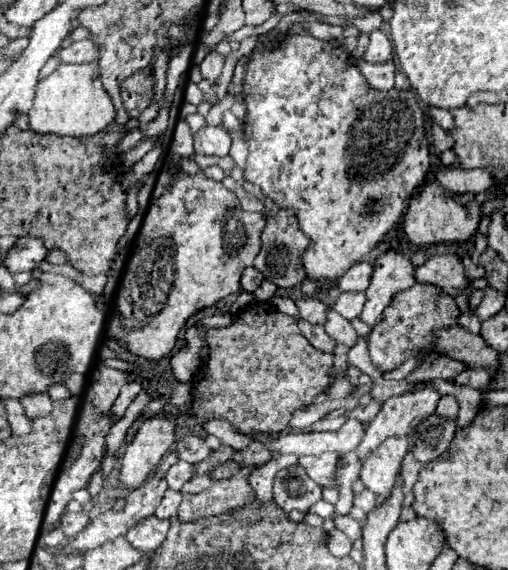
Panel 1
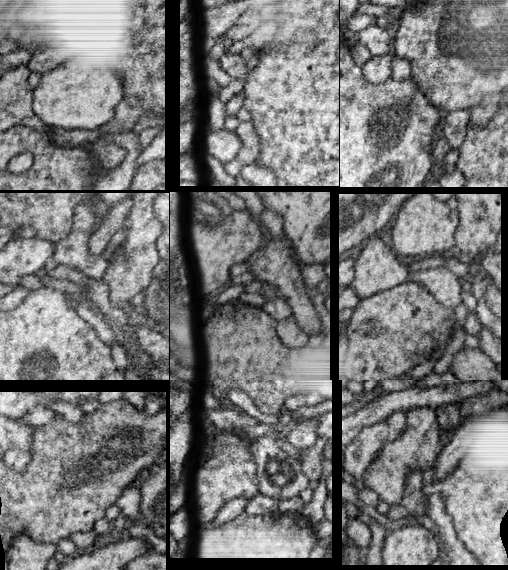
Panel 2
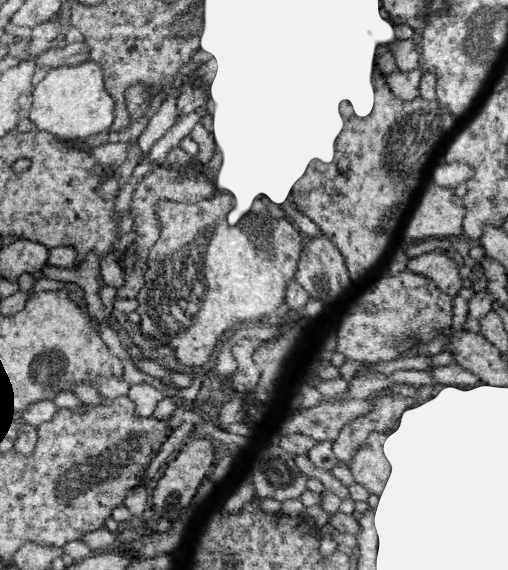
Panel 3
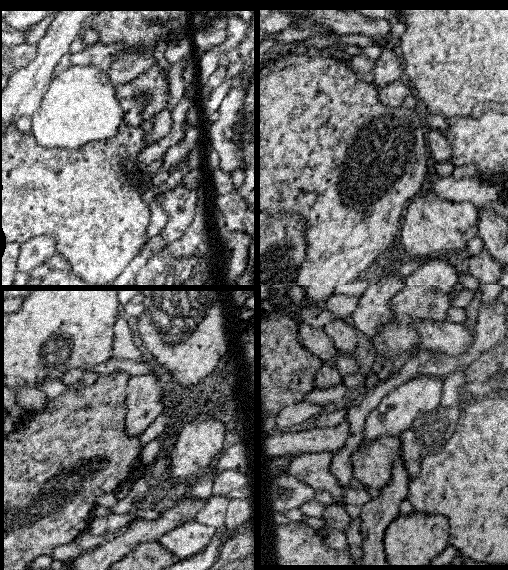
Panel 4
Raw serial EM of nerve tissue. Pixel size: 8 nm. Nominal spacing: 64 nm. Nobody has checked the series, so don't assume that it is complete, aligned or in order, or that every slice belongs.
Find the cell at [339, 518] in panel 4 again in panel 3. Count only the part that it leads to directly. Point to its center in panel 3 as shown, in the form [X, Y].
[346, 524]

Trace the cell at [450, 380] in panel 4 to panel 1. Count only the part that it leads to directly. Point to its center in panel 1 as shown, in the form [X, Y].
[449, 405]

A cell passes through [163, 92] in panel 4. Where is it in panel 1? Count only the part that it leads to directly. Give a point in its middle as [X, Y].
[138, 91]

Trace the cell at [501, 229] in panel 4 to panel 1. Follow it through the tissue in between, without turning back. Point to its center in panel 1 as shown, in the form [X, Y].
[500, 238]

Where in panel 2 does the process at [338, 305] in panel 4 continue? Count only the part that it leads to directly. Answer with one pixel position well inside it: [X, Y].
[348, 300]

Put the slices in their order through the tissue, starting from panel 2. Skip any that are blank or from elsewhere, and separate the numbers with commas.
2, 3, 1, 4

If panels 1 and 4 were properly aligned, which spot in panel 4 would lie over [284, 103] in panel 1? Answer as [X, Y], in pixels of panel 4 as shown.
[289, 118]

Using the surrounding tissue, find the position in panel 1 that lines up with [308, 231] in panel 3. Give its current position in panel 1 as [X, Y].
[277, 218]

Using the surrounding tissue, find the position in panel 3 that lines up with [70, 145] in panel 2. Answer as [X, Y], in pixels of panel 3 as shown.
[68, 149]

